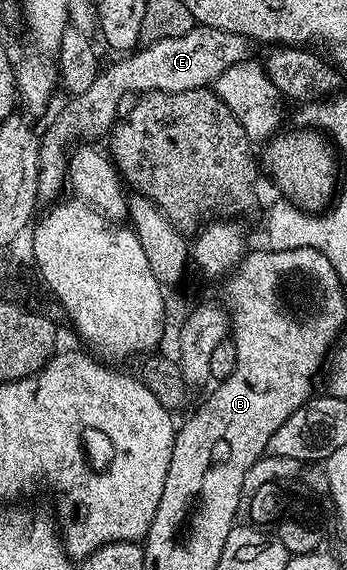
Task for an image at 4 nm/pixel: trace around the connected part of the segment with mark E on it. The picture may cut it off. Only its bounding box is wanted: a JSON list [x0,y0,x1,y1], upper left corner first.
[38,25,252,202]

